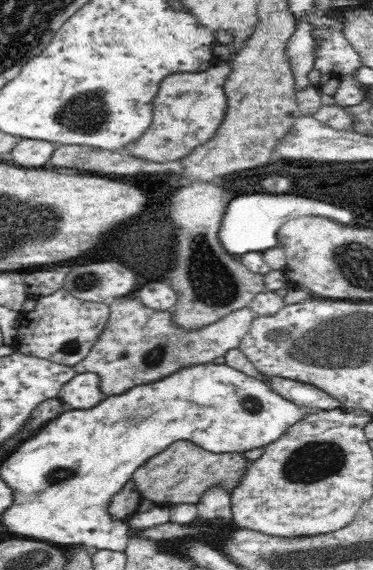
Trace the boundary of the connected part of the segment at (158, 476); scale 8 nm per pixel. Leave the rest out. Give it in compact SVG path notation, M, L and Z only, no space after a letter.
M181 440L142 463L133 473L136 487L149 502L163 506L175 504L198 504L201 496L212 485L223 485L229 492L240 483L250 461L241 453L215 454L202 447Z

